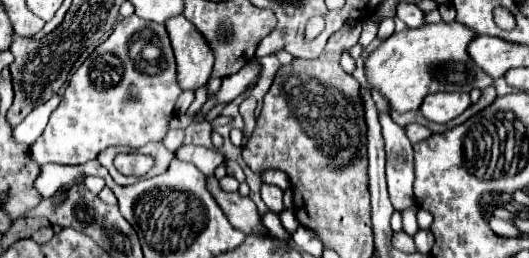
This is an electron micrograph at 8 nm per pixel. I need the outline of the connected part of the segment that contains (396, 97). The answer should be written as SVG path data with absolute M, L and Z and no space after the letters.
M436 23L422 25L418 29L404 29L390 35L366 61L366 75L374 89L392 105L392 109L406 113L422 105L424 97L438 91L460 91L470 93L472 89L486 89L492 85L492 77L486 75L468 55L468 45L476 33L458 23Z

